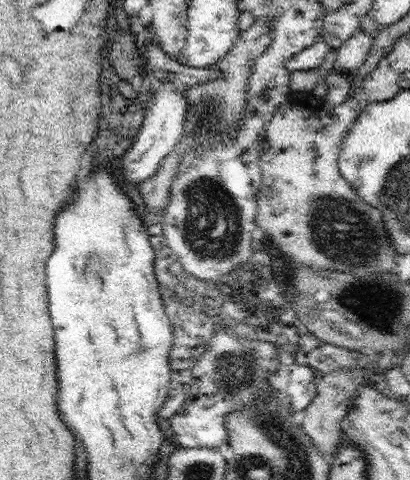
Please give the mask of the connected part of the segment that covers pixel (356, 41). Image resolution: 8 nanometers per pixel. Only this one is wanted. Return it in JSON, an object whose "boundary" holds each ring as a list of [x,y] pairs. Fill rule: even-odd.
{"boundary":[[[356,30],[342,46],[337,48],[334,70],[341,70],[348,77],[356,74],[357,68],[364,62],[364,58],[368,58],[372,50],[374,37],[364,30]]]}

